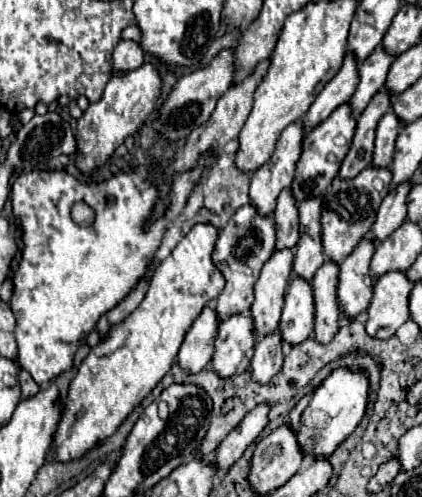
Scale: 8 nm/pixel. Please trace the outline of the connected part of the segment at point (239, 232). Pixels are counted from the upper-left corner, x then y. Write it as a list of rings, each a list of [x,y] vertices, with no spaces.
[[[244,204],[236,210],[232,220],[220,230],[216,248],[214,248],[214,264],[222,270],[226,278],[226,288],[218,296],[216,312],[220,320],[226,316],[234,316],[234,312],[248,312],[254,302],[254,284],[260,276],[262,266],[270,260],[274,254],[276,244],[276,224],[272,216],[262,216],[256,206]]]

